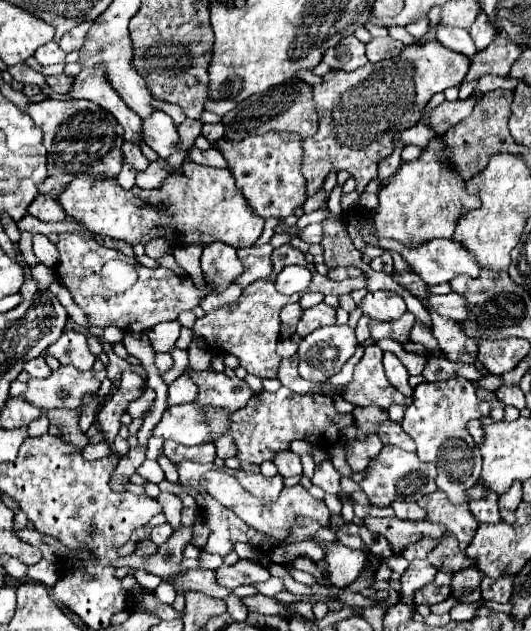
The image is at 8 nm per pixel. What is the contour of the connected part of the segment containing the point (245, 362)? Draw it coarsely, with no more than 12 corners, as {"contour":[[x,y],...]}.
{"contour":[[290,245],[274,251],[274,271],[234,305],[196,319],[210,349],[234,353],[248,373],[276,377],[286,265],[310,267]]}

